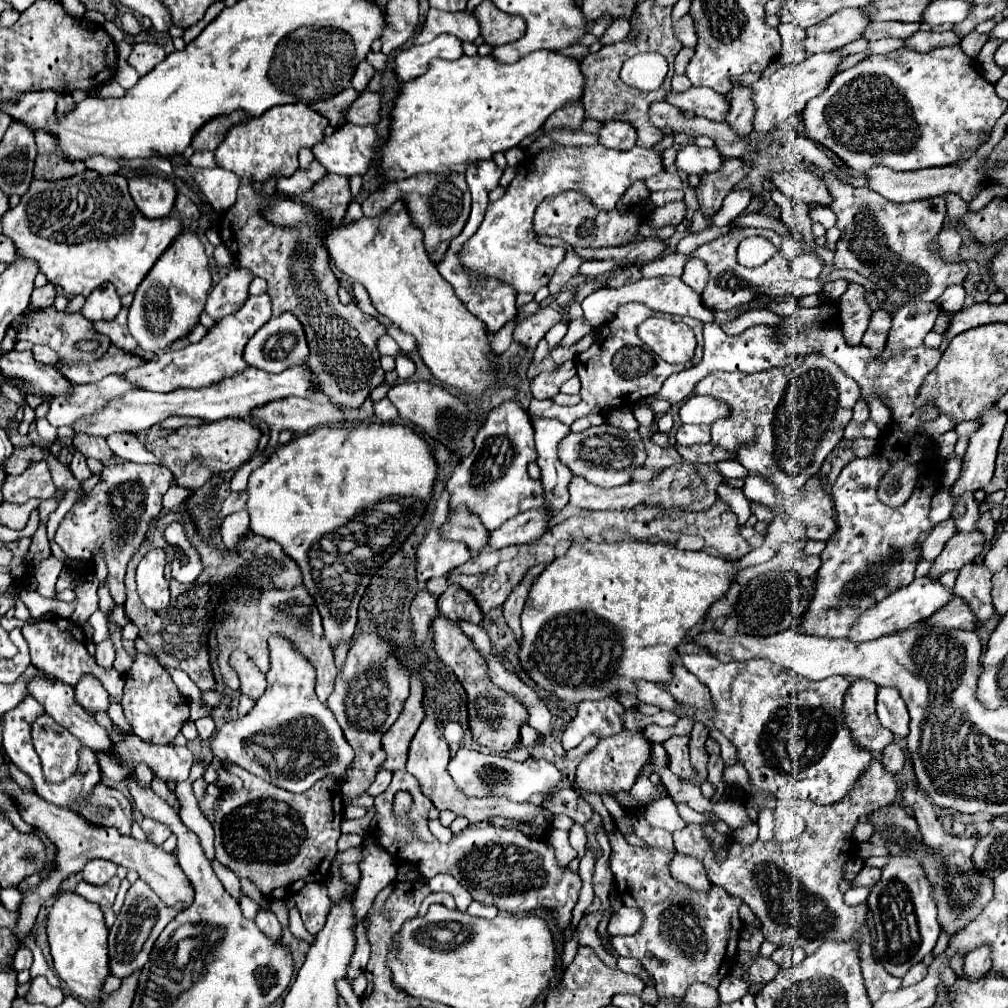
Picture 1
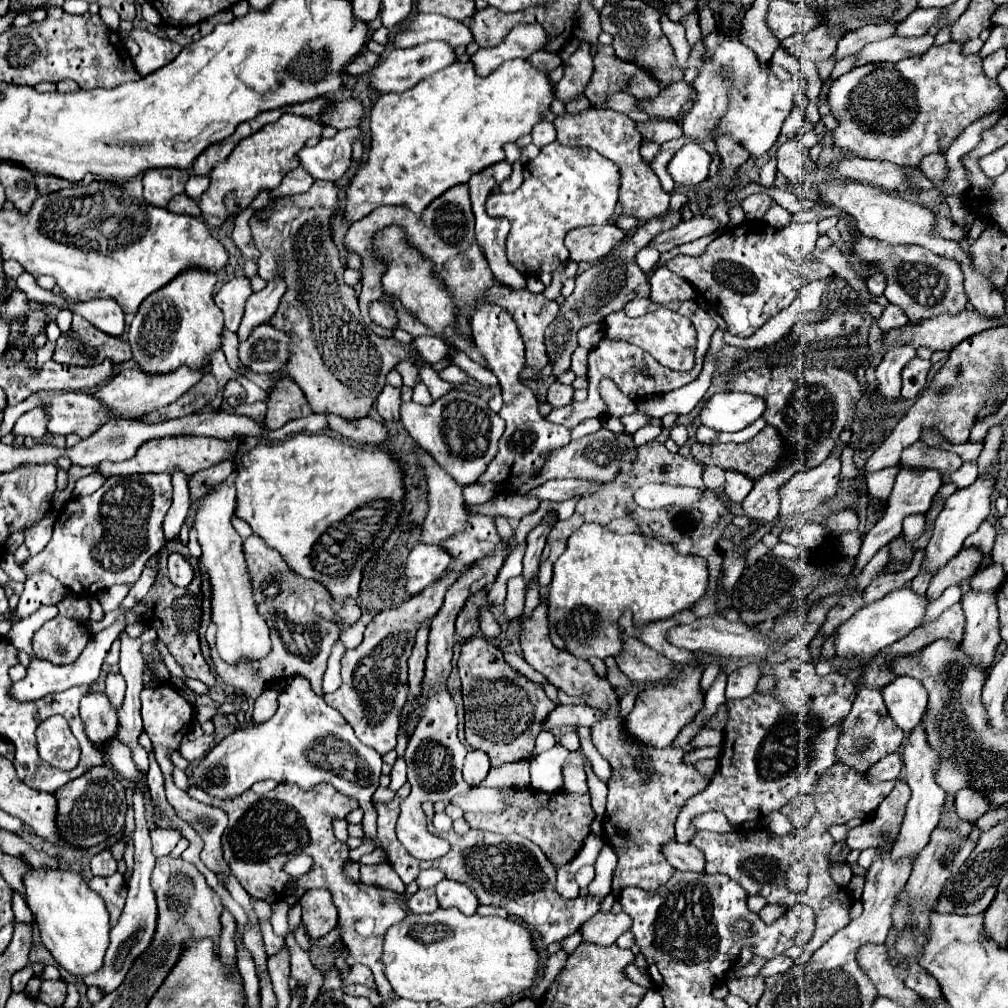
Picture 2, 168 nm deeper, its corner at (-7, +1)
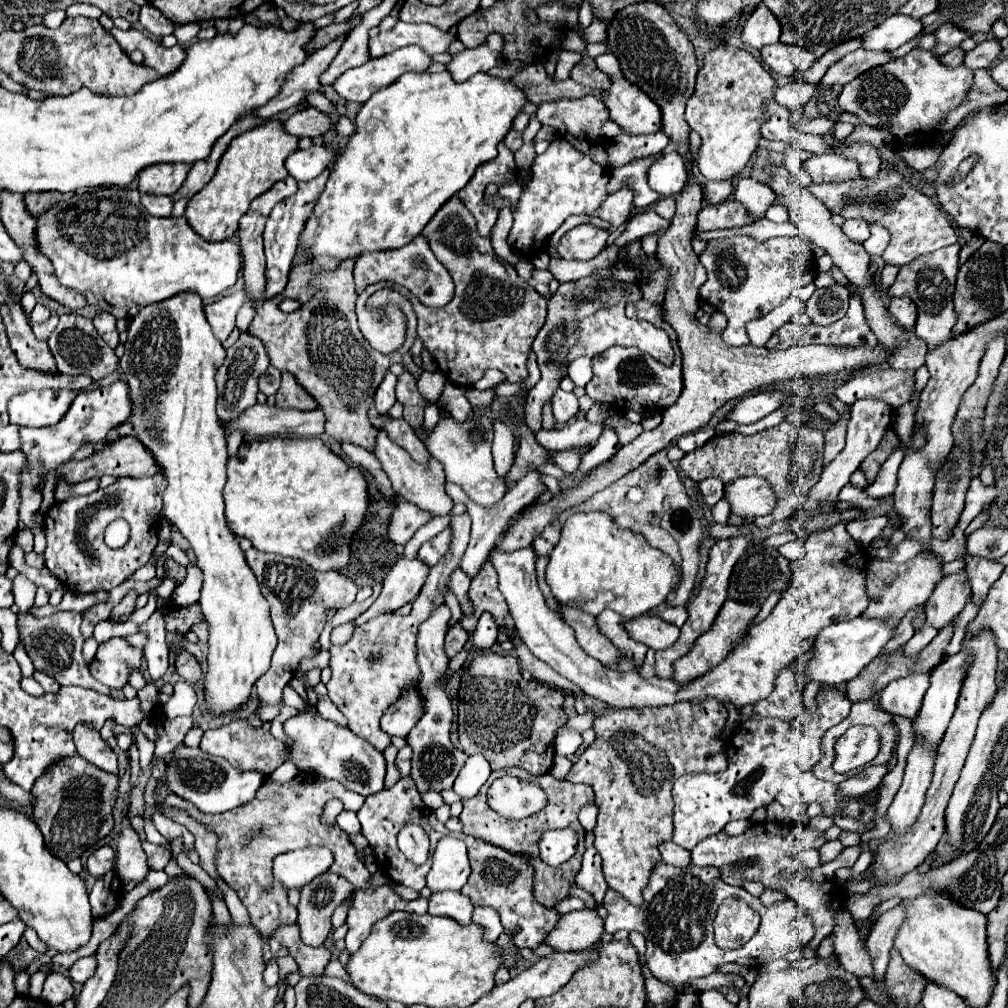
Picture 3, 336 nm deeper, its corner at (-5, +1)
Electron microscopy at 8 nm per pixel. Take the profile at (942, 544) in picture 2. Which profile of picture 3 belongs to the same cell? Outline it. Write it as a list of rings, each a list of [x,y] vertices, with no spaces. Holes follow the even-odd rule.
[[[937,554],[915,556],[913,560],[909,560],[905,564],[895,564],[895,562],[885,562],[885,560],[871,560],[871,564],[867,568],[869,606],[863,612],[863,616],[885,620],[891,628],[895,628],[909,610],[913,610],[917,606],[923,606],[927,602],[935,584],[941,578],[943,578],[943,570],[941,570],[941,562],[939,562]]]

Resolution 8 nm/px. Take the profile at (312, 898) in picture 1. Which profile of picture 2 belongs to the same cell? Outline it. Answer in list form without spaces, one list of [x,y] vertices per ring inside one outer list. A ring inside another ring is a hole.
[[[311,890],[301,896],[303,922],[313,938],[325,936],[337,924],[337,908],[327,890]]]

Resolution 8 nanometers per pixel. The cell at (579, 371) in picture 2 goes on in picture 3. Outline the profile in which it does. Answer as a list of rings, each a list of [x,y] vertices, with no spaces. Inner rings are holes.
[[[588,356],[575,359],[567,367],[567,374],[576,386],[585,387],[593,377],[592,359]]]

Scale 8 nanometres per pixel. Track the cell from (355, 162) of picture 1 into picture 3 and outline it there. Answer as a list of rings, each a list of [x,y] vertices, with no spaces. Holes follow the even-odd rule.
[[[311,146],[309,150],[297,150],[285,160],[289,176],[297,182],[313,180],[335,160],[335,152],[327,146]]]

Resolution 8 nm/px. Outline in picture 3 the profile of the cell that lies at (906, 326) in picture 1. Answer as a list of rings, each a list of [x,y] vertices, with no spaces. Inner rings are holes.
[[[857,400],[851,406],[851,422],[849,422],[849,428],[847,428],[847,444],[835,456],[835,460],[825,466],[819,482],[809,490],[807,500],[815,500],[815,502],[837,500],[839,490],[849,482],[851,474],[859,468],[863,458],[877,448],[877,444],[881,442],[881,438],[885,434],[885,428],[889,428],[889,424],[891,424],[891,406],[889,404],[885,404],[881,400]]]

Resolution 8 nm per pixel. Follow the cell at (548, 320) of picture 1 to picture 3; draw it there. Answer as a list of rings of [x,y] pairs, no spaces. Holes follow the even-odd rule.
[[[453,196],[449,202],[445,202],[439,212],[429,220],[429,224],[423,228],[423,236],[429,238],[429,244],[433,246],[435,256],[439,256],[441,264],[449,270],[453,282],[455,282],[455,296],[453,300],[443,308],[429,308],[421,306],[419,300],[415,300],[409,292],[401,292],[409,298],[413,304],[419,326],[417,334],[423,340],[423,346],[429,350],[441,372],[447,376],[451,384],[457,384],[461,388],[471,388],[489,368],[501,370],[509,382],[523,382],[527,378],[527,354],[529,348],[545,324],[547,316],[547,300],[535,292],[535,288],[527,282],[523,282],[519,276],[509,276],[503,262],[495,256],[485,256],[477,250],[477,226],[471,212],[461,204],[457,196]]]

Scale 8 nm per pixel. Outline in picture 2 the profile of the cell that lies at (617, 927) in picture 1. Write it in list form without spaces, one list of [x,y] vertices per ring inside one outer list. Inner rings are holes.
[[[597,912],[591,920],[587,920],[587,924],[583,924],[581,934],[585,942],[611,946],[623,932],[631,930],[631,922],[633,922],[631,916],[625,912],[619,912],[619,914]]]

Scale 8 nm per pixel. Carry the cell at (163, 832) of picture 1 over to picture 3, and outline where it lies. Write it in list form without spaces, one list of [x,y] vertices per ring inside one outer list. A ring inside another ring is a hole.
[[[143,842],[143,850],[147,854],[147,866],[149,870],[163,870],[171,858],[171,854],[163,848],[163,846],[157,846],[157,844],[151,844],[151,842]]]

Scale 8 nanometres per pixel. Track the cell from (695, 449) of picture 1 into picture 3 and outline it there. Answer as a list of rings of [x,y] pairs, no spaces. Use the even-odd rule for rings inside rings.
[[[785,420],[785,424],[757,432],[753,436],[715,434],[705,446],[685,454],[685,458],[679,460],[679,468],[693,482],[697,480],[701,482],[709,476],[719,478],[723,482],[729,482],[737,476],[753,476],[753,474],[765,478],[771,484],[773,492],[777,492],[775,512],[753,520],[757,526],[765,528],[771,522],[787,520],[803,502],[811,486],[817,484],[823,472],[823,432],[809,426],[795,426]],[[789,440],[793,440],[793,450],[789,446]],[[791,454],[793,454],[793,462],[791,462]]]

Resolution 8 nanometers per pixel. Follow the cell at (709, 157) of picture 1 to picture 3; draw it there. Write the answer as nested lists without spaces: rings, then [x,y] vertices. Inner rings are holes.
[[[677,152],[661,156],[647,170],[649,186],[661,196],[675,196],[685,186],[685,180],[685,162],[681,160],[681,156],[677,156]]]

